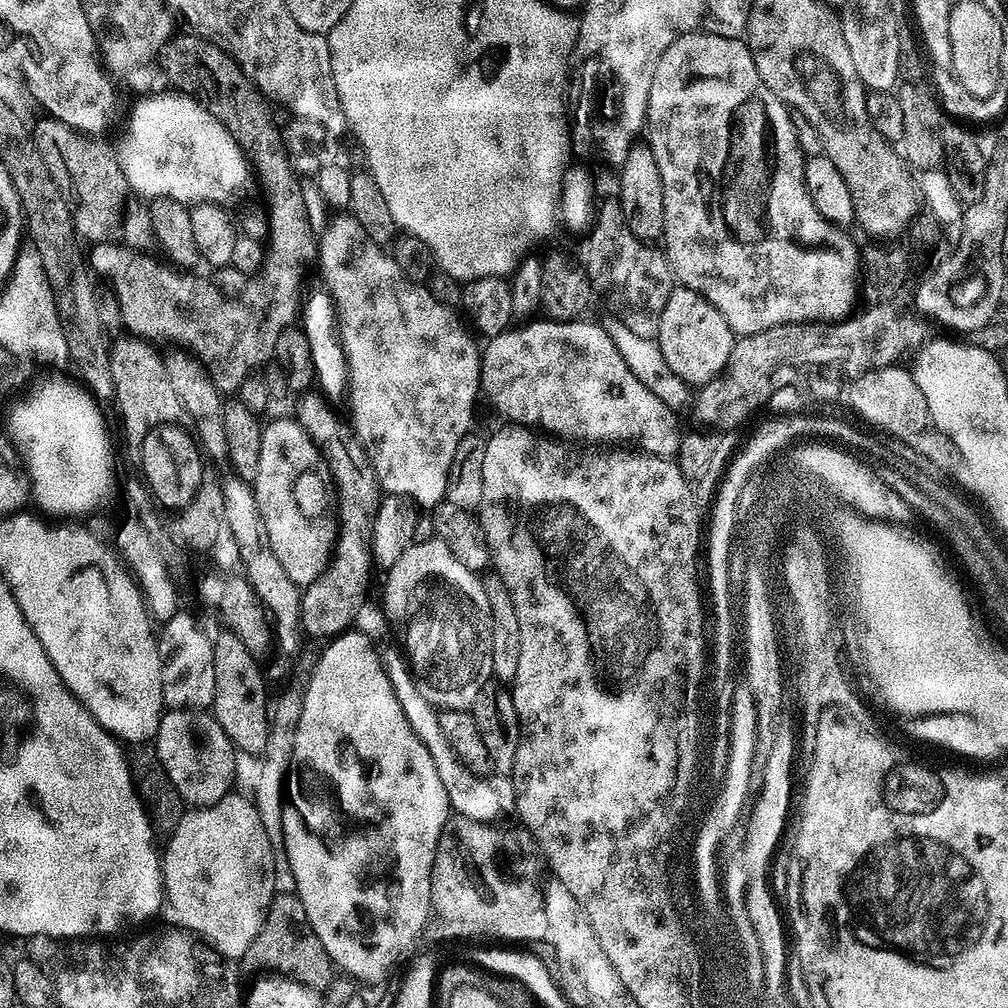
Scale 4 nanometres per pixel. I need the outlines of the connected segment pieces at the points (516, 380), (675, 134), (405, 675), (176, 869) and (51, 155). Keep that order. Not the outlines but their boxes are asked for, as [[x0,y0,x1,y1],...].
[[480,318,682,457],[646,30,862,337],[380,647,500,824],[160,794,276,961],[33,116,155,251]]

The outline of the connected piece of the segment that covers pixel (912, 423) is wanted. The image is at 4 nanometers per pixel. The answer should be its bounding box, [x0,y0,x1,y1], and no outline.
[848,364,929,440]

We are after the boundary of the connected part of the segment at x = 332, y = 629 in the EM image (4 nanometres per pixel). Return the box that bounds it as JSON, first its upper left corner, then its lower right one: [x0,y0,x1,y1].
[294,390,382,638]

